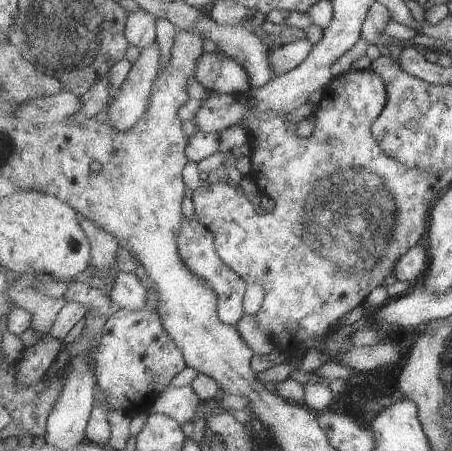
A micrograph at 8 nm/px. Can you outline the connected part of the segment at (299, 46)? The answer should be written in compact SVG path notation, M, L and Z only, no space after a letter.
M297 39L272 50L269 60L273 68L273 79L297 68L309 56L313 45L307 39Z

